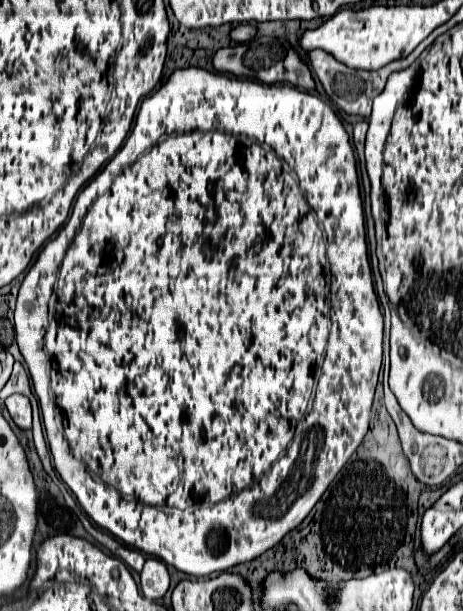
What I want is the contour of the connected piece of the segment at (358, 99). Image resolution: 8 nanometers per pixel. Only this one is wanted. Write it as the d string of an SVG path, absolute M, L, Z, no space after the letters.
M430 33L408 57L404 57L404 59L398 59L398 61L392 61L392 63L388 63L386 67L382 67L382 69L378 69L378 71L358 71L358 69L350 69L350 67L346 67L346 65L342 65L340 61L336 61L330 53L326 53L326 51L322 51L322 49L314 49L314 51L310 51L308 53L308 61L310 61L310 67L312 67L312 71L316 73L316 77L320 79L320 83L322 83L322 87L324 87L324 91L328 93L328 97L332 99L332 103L338 107L338 93L340 93L340 109L344 109L348 115L360 115L360 117L367 118L370 116L370 105L372 105L372 99L384 89L384 85L386 85L386 79L388 79L388 75L390 73L394 73L394 71L400 71L400 69L404 69L404 67L408 67L418 55L420 55L420 51L422 49L426 49L432 41L436 39L436 35L434 33Z

